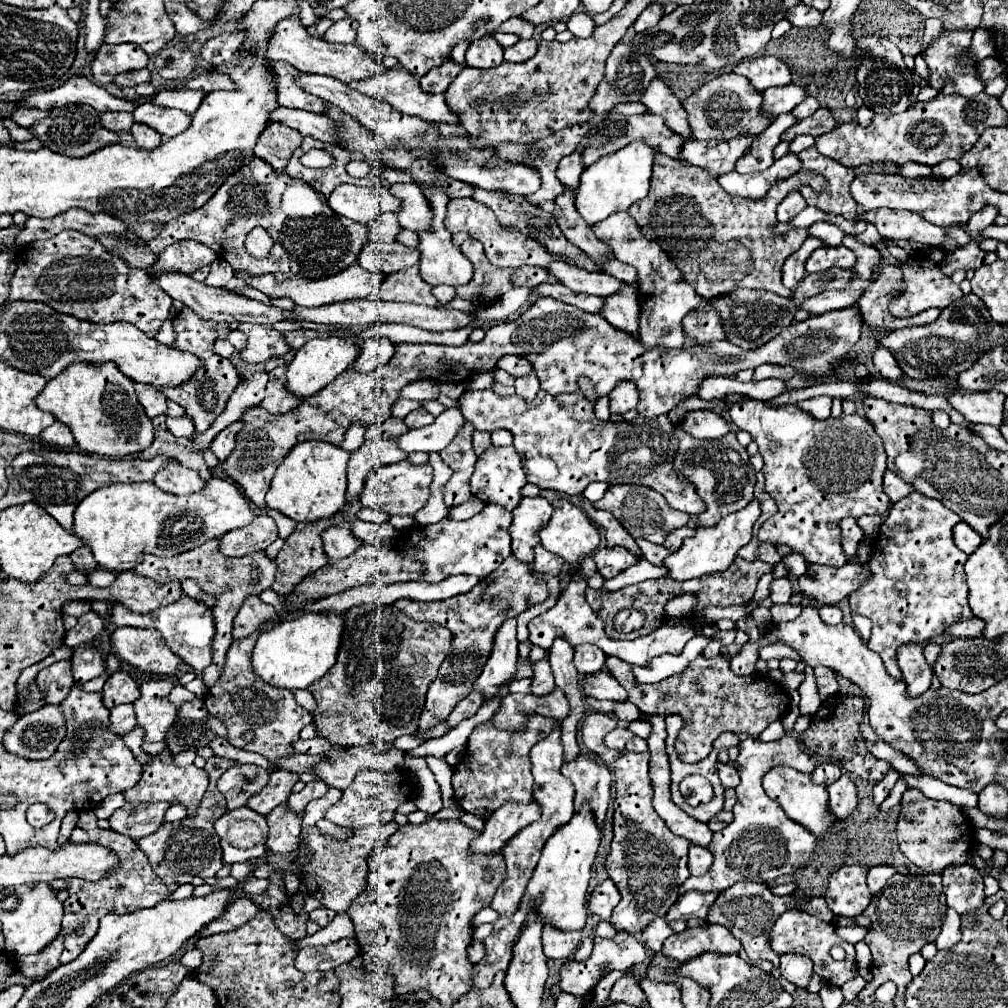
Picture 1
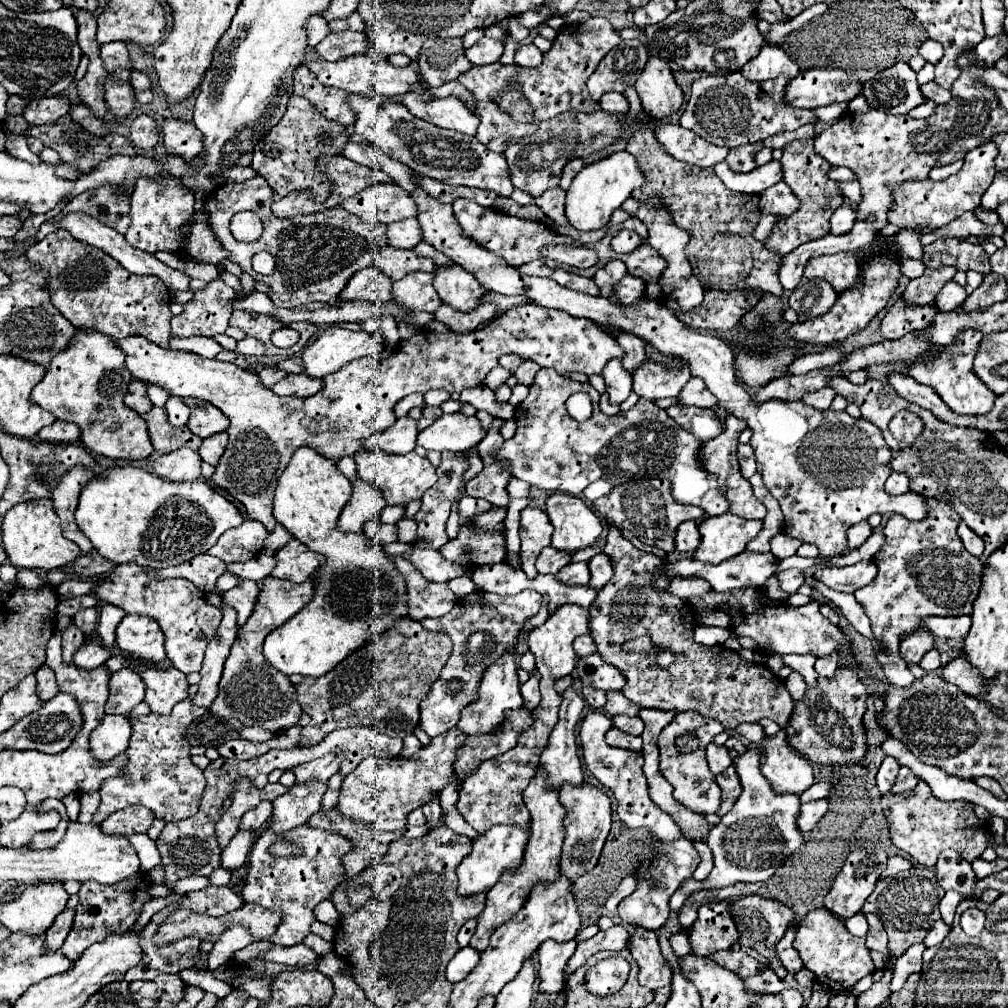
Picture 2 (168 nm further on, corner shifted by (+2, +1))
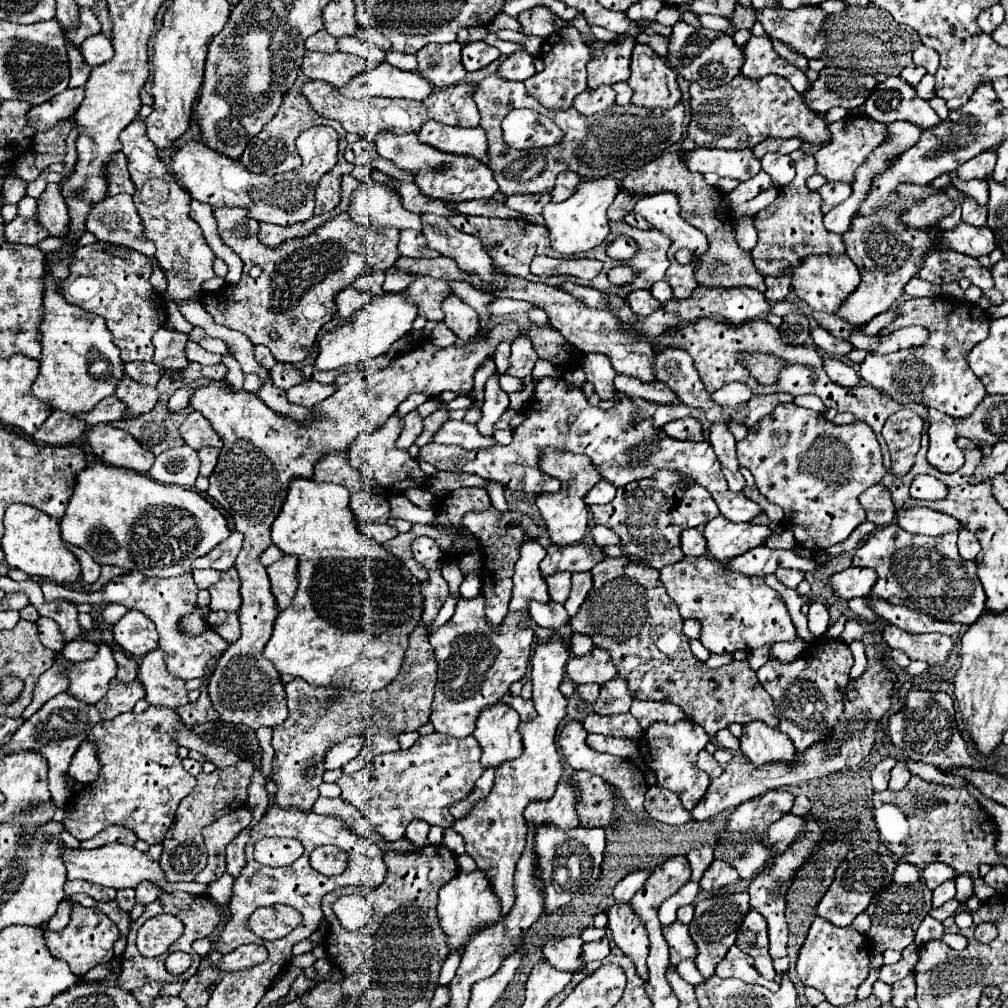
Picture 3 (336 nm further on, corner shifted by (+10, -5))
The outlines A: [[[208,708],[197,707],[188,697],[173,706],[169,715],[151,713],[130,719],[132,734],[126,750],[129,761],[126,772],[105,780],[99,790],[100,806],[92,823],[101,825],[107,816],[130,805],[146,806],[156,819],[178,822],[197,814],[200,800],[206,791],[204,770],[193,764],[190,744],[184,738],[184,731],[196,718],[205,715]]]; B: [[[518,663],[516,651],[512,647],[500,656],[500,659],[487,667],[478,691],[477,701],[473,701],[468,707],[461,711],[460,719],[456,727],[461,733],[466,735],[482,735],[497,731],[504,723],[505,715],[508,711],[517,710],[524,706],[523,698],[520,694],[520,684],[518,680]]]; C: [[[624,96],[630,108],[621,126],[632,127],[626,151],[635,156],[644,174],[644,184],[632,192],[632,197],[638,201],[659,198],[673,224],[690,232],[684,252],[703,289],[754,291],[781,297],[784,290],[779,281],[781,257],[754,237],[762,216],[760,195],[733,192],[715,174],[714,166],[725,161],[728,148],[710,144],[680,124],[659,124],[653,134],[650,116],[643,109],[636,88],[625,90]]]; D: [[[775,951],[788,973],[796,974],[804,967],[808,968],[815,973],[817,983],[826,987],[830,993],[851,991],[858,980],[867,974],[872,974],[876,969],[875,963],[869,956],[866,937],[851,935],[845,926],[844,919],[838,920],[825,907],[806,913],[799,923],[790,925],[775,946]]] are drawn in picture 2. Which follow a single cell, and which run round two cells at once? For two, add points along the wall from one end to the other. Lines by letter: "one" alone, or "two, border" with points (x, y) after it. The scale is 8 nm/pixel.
A: one
B: one
C: two, border (654, 134), (655, 140), (675, 159), (699, 167), (713, 167)
D: two, border (793, 924), (795, 935), (792, 947), (798, 953), (804, 966)

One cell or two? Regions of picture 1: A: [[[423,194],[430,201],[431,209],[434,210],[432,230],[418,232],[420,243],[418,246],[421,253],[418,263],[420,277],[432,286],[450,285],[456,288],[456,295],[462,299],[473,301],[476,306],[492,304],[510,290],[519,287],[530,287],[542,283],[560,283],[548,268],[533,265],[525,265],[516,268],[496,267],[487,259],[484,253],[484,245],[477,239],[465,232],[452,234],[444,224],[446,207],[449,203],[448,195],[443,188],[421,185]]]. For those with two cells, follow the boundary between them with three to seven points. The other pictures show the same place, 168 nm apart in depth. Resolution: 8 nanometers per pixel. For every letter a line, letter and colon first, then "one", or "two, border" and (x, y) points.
A: two, border (452, 234), (452, 242), (473, 266), (470, 279), (456, 288)

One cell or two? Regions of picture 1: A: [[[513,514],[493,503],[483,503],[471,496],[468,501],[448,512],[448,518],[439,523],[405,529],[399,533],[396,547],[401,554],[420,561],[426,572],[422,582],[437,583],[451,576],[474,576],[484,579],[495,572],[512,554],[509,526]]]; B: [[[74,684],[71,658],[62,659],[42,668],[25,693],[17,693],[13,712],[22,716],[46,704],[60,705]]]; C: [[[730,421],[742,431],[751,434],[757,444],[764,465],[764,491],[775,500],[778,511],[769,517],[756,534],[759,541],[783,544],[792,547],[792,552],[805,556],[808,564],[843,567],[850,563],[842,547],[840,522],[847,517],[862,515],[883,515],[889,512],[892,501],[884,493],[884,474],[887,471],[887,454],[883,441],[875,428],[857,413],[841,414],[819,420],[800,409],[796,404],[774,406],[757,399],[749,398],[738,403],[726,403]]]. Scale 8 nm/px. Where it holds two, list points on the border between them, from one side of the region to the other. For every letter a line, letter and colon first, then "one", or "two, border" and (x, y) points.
A: two, border (486, 504), (481, 510), (464, 520), (447, 518)
B: two, border (36, 680), (37, 688), (45, 696), (46, 703)
C: one

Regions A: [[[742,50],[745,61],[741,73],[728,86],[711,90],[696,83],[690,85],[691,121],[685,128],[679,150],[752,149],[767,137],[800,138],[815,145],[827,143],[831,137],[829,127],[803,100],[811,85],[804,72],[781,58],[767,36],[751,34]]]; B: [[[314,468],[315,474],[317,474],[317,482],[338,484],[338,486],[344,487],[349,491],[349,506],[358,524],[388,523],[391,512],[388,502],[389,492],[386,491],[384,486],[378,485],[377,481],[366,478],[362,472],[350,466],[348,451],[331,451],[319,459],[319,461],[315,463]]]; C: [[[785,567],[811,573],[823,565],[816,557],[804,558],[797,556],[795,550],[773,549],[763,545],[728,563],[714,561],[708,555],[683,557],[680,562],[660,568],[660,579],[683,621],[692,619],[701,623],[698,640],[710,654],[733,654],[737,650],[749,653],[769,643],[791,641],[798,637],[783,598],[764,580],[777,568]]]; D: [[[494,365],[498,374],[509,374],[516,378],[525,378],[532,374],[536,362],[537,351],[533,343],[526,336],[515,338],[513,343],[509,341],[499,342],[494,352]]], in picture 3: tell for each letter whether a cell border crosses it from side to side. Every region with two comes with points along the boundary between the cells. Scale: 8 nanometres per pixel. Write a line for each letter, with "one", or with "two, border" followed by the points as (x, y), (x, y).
A: two, border (741, 73), (749, 80), (759, 80), (768, 73), (780, 75), (802, 95)
B: one
C: two, border (726, 563), (729, 568), (746, 575), (759, 575), (764, 578)
D: two, border (511, 343), (509, 358), (506, 372)

